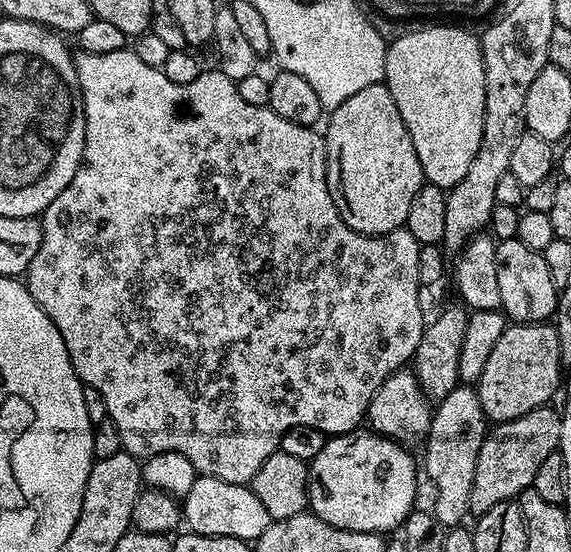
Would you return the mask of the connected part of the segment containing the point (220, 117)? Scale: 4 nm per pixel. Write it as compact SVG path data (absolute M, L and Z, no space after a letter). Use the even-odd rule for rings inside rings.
M125 49L125 50L122 50L122 51L119 51L119 52L118 52L118 53L98 53L98 54L97 54L97 55L86 55L86 54L83 54L83 53L80 53L80 54L77 54L77 55L76 55L76 56L75 56L75 60L76 60L76 72L77 72L77 73L78 73L78 81L79 81L79 82L80 82L80 92L81 92L81 93L82 93L82 105L83 105L83 106L84 106L84 116L85 116L85 117L86 117L86 137L85 137L85 138L84 138L84 152L83 152L83 153L82 153L82 161L81 161L81 163L80 163L80 167L79 167L79 169L78 169L78 170L76 170L76 176L75 176L75 177L74 177L74 178L72 178L72 180L71 180L71 181L70 181L70 185L66 185L66 189L62 189L62 193L58 193L58 197L54 197L54 201L50 201L50 205L49 205L49 206L48 206L48 207L47 207L47 209L46 209L46 210L44 210L44 211L43 211L43 213L42 213L42 218L41 218L41 219L40 219L40 224L41 224L41 225L42 225L42 229L43 229L43 230L44 230L44 232L43 232L43 233L42 233L42 245L38 245L38 253L34 253L34 261L30 261L30 265L29 265L29 266L28 266L28 269L27 269L27 272L26 272L26 286L27 286L27 288L28 288L28 291L29 291L29 292L30 292L30 293L31 293L31 294L32 294L32 296L33 296L33 297L34 297L34 301L38 301L38 305L42 305L42 309L43 309L43 310L44 310L44 312L45 312L45 313L46 313L46 317L50 317L50 321L54 321L54 325L55 325L55 326L56 326L56 328L57 328L57 329L58 329L58 333L62 333L62 341L66 341L66 353L70 353L70 361L71 361L71 362L72 362L72 364L73 364L73 365L74 365L74 369L75 369L75 370L76 370L76 372L77 372L77 373L78 373L78 377L79 377L79 378L80 378L80 382L81 382L81 383L83 383L83 384L84 384L84 386L85 386L85 387L96 387L96 389L97 389L97 390L98 390L98 392L100 392L100 393L101 393L101 395L102 395L102 398L103 398L103 400L104 400L104 401L105 401L105 403L106 403L106 409L107 409L107 410L108 410L108 418L109 418L109 419L111 419L111 420L112 420L112 424L113 424L113 425L114 425L114 426L116 426L116 428L117 428L117 429L118 429L118 437L119 437L119 438L120 438L120 446L121 446L121 448L123 448L123 450L126 450L126 451L129 451L129 452L130 452L130 453L131 453L131 455L135 455L135 456L136 456L136 458L137 458L137 459L139 459L139 460L141 460L141 461L143 461L143 460L146 460L146 459L149 459L149 458L150 458L150 457L154 457L154 456L155 456L155 455L157 455L157 454L158 454L158 453L170 453L170 452L171 452L171 451L173 451L173 452L174 452L174 453L182 453L182 457L186 457L186 461L190 461L190 465L194 465L194 469L195 469L195 470L196 470L196 474L197 474L197 476L201 476L201 475L209 475L209 476L210 476L210 477L218 477L218 478L219 478L219 479L221 479L221 480L222 480L222 481L230 481L230 482L231 482L231 483L243 483L243 484L245 484L245 485L248 485L248 484L251 484L251 481L252 481L252 478L253 478L253 477L254 477L254 473L258 473L258 469L262 469L262 461L266 461L266 457L270 457L270 456L271 456L271 455L272 455L272 454L273 454L273 453L274 453L274 452L276 452L276 451L278 451L278 450L280 450L280 442L281 442L281 441L282 441L282 437L283 437L283 436L284 436L284 434L285 434L285 433L286 433L286 429L294 429L294 425L310 425L310 426L311 426L311 427L317 427L317 428L318 428L318 429L319 429L319 431L322 431L322 432L324 432L324 434L325 434L325 436L328 436L328 437L331 437L331 436L334 436L334 435L345 435L345 433L346 433L346 432L347 432L347 431L354 431L354 430L357 430L357 428L359 428L359 427L360 427L360 426L361 426L361 424L363 424L363 423L364 423L364 422L365 422L365 419L366 419L366 416L367 416L367 413L368 413L368 406L369 406L369 405L370 405L370 401L371 401L371 400L372 400L372 398L373 398L373 397L374 397L374 393L376 393L376 392L377 392L377 391L378 391L378 389L379 389L379 388L380 388L380 386L381 386L381 385L382 385L382 381L386 381L386 377L390 377L390 376L391 376L391 375L392 375L392 374L393 374L393 373L394 373L394 372L395 372L395 371L399 371L399 370L401 370L401 368L403 368L403 367L404 367L404 366L405 366L405 365L408 365L408 364L411 364L411 363L412 363L412 362L413 362L413 359L414 359L414 356L415 356L415 353L416 353L416 350L417 350L417 349L418 349L418 341L422 341L422 333L423 333L423 332L424 332L424 328L425 328L425 326L426 326L426 314L425 314L425 315L424 315L424 307L423 307L423 305L422 305L422 304L420 304L420 294L422 294L422 288L421 288L421 285L420 285L420 278L419 278L419 277L418 277L418 253L419 253L419 252L420 252L420 248L421 248L421 245L420 245L420 243L419 243L419 242L418 242L418 240L415 240L415 239L414 239L414 237L413 237L413 236L412 236L412 235L411 235L411 233L409 233L409 232L408 232L408 231L407 231L407 229L401 229L401 230L398 230L398 231L392 231L392 232L391 232L391 233L390 233L390 234L389 234L389 235L363 235L363 234L362 234L362 233L358 233L358 232L357 232L357 231L355 231L355 230L354 230L354 229L350 229L350 225L346 225L346 221L342 221L342 217L341 217L341 216L340 216L340 214L339 214L339 213L338 213L338 209L337 209L337 208L336 208L336 206L335 206L335 205L334 205L334 201L333 201L333 200L332 200L332 198L331 198L331 197L330 197L330 189L329 189L329 188L328 188L328 154L327 154L327 153L326 153L326 149L325 149L325 148L324 148L324 137L323 137L323 134L321 134L321 132L320 132L320 131L319 131L319 130L317 130L317 128L316 128L316 127L303 127L303 126L302 126L302 125L294 125L294 121L286 121L286 117L278 117L278 113L274 113L274 112L273 112L273 111L272 111L272 109L271 109L271 107L269 107L269 106L267 106L267 107L259 107L259 106L258 106L258 105L249 105L249 103L248 103L248 102L246 102L246 101L242 101L242 96L240 96L240 95L239 95L239 94L238 94L238 89L237 89L237 88L236 88L236 80L234 80L234 79L231 79L231 78L230 78L230 77L226 77L226 73L222 73L222 72L221 72L221 71L220 71L220 70L219 70L219 69L212 69L212 71L208 71L208 69L204 69L204 70L201 70L201 72L200 72L200 75L199 75L199 76L198 76L198 77L194 77L194 81L190 81L190 85L174 85L174 81L170 81L170 80L169 80L169 79L167 79L167 77L165 77L165 75L164 75L164 72L163 72L163 70L161 70L161 68L158 68L158 67L151 67L151 66L150 66L150 65L146 65L146 64L145 64L145 63L144 63L144 62L142 62L142 61L141 61L141 59L140 59L140 58L139 58L139 57L137 57L137 55L135 55L135 54L134 54L134 53L133 53L133 51L132 51L132 50L130 50L130 49Z

